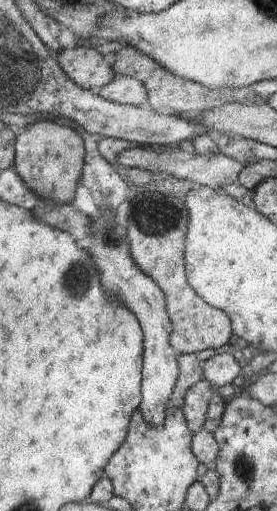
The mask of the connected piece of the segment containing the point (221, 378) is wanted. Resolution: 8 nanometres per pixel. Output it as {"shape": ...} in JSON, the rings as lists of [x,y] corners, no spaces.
{"shape":[[[219,354],[202,362],[203,380],[208,381],[212,389],[217,391],[224,384],[237,383],[241,376],[241,368],[234,357]]]}

